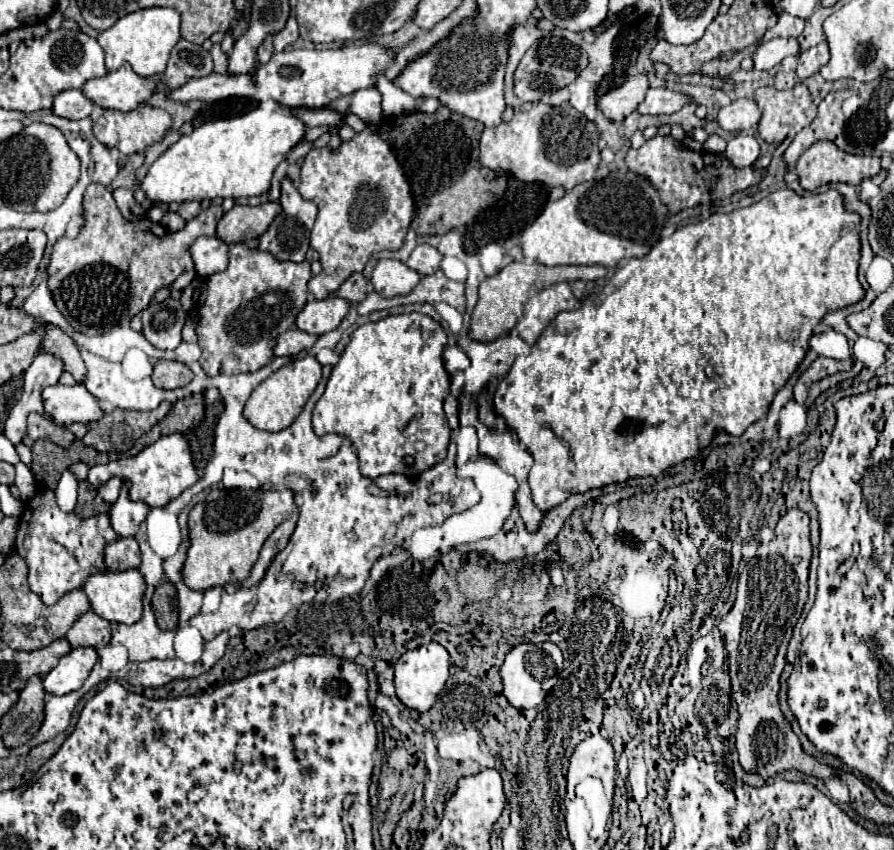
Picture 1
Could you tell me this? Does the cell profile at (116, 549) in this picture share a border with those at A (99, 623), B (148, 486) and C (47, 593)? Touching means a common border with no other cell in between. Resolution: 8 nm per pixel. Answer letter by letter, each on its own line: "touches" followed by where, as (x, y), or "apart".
A: apart
B: apart
C: touches (103, 553)

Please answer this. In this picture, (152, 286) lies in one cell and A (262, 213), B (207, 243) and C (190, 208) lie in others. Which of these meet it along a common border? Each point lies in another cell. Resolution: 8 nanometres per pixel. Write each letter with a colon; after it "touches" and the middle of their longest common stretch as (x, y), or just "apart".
A: touches (217, 223)
B: touches (192, 244)
C: touches (197, 213)

